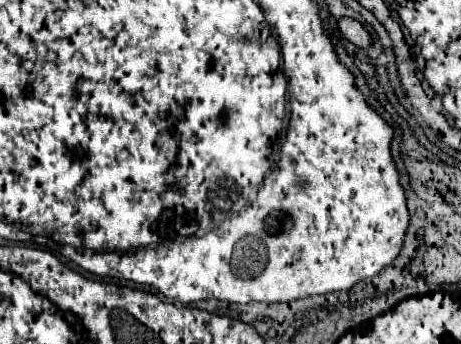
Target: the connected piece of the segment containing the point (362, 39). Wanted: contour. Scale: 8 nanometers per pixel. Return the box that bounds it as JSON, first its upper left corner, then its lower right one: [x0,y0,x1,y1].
[337,16,371,48]

